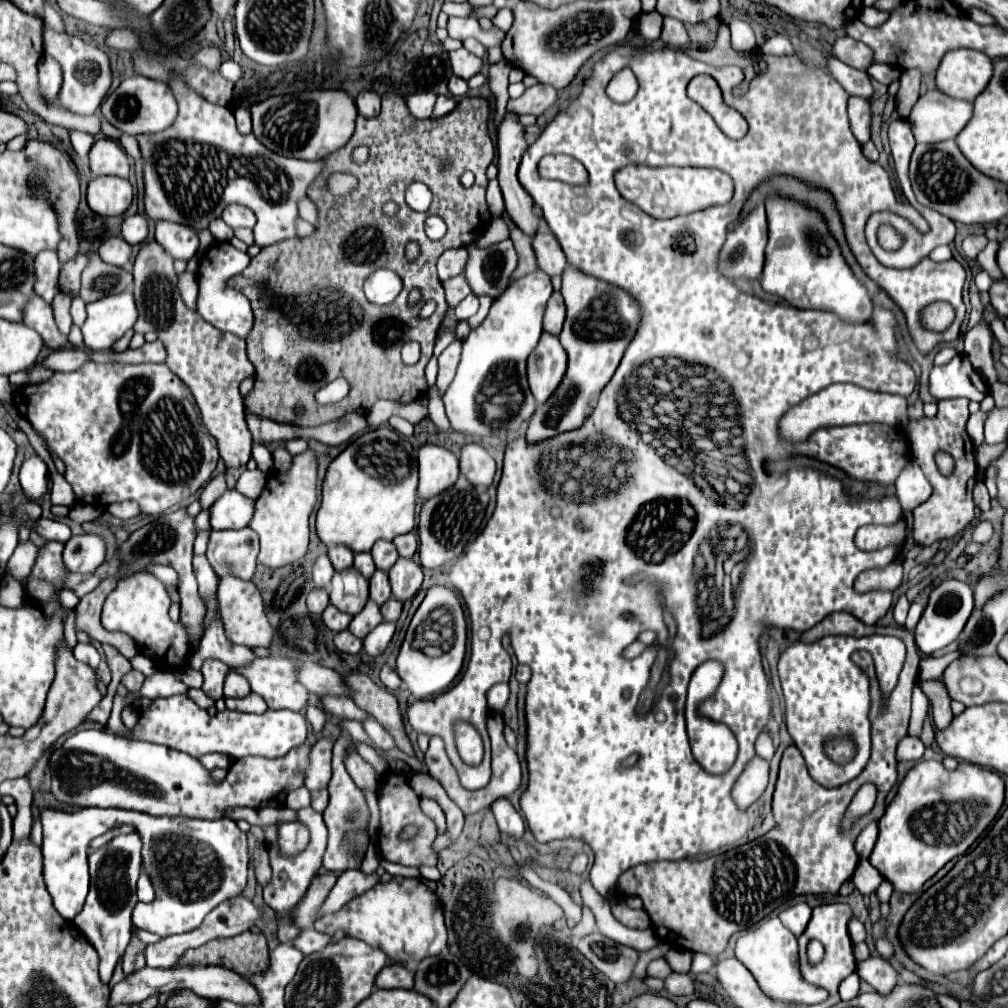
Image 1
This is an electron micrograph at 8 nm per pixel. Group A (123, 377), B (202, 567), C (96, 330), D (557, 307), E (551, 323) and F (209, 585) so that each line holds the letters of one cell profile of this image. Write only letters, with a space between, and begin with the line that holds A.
A
B F
C
D E

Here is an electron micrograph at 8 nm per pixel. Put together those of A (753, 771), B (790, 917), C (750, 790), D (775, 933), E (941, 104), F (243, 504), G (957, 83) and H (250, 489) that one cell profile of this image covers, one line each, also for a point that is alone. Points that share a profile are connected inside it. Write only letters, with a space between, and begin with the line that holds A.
A C
B
D
E
F
G
H

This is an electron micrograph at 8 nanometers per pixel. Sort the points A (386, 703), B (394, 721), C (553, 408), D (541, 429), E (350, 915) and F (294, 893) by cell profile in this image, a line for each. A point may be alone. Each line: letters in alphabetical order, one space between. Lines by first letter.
A B
C D
E
F

